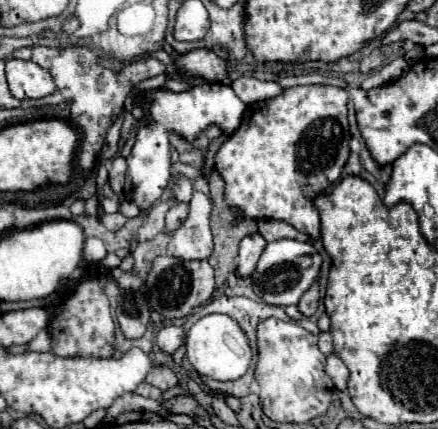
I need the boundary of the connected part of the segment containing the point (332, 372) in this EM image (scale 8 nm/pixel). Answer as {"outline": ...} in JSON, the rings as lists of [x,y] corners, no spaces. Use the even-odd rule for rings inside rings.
{"outline":[[[331,354],[327,356],[327,366],[325,366],[325,372],[331,376],[333,384],[337,390],[345,392],[347,390],[347,380],[349,380],[349,370],[347,366],[341,362],[341,358],[337,354]]]}

